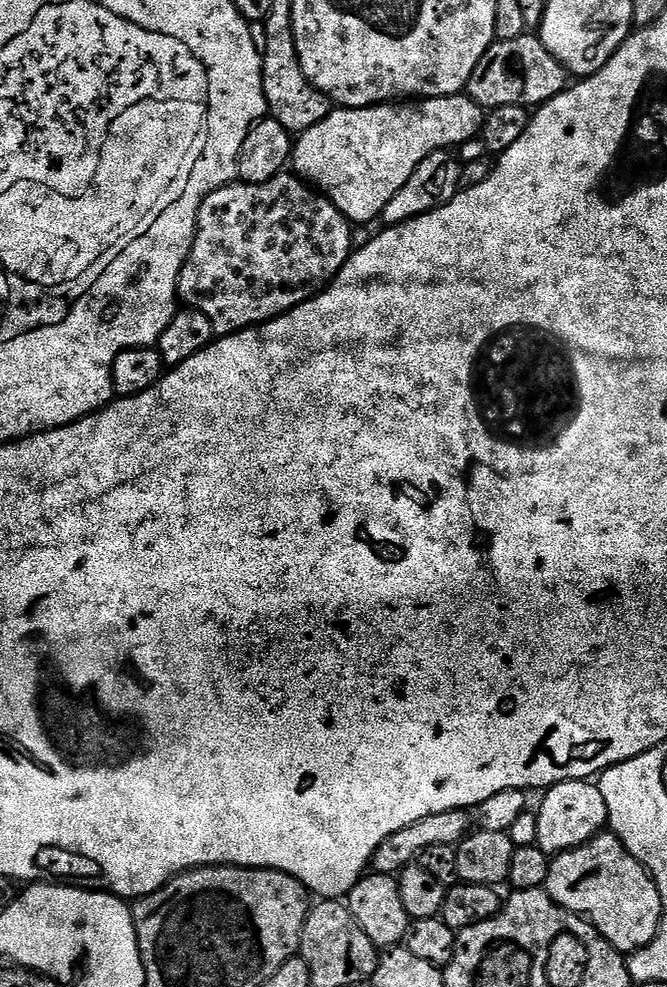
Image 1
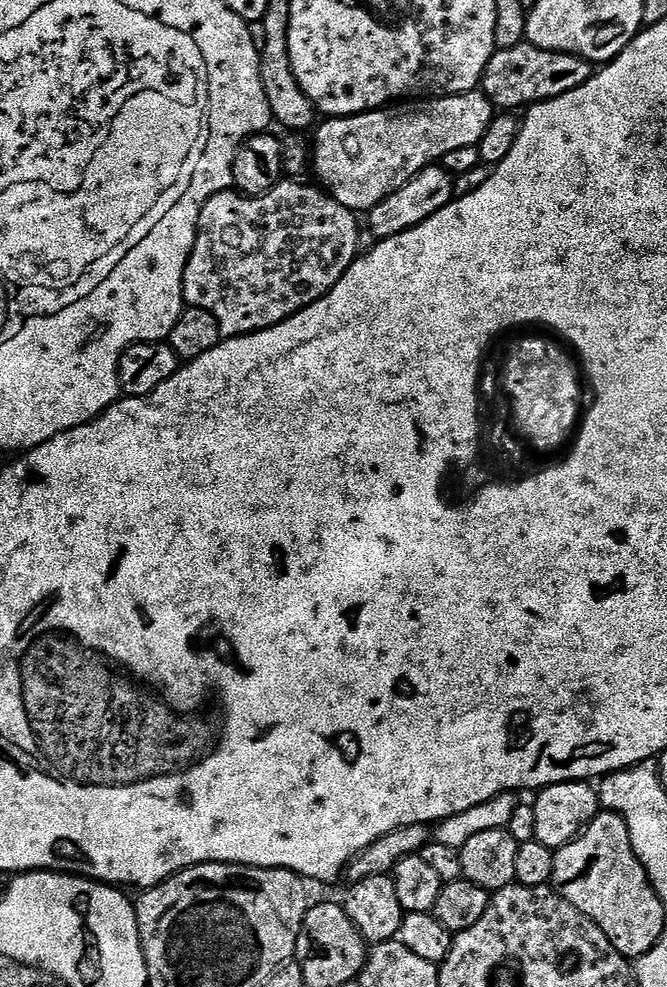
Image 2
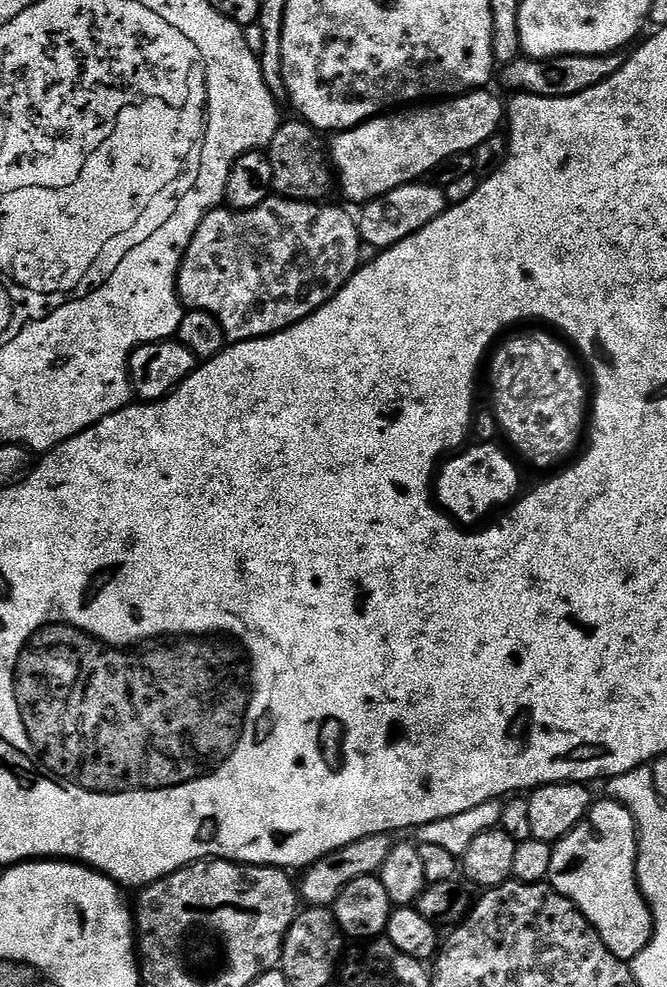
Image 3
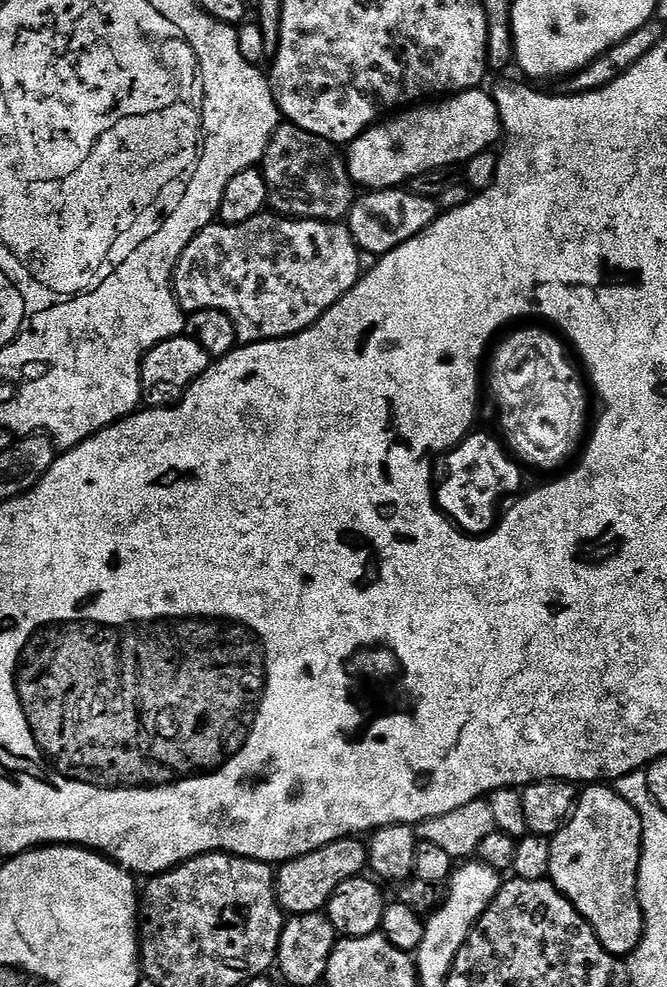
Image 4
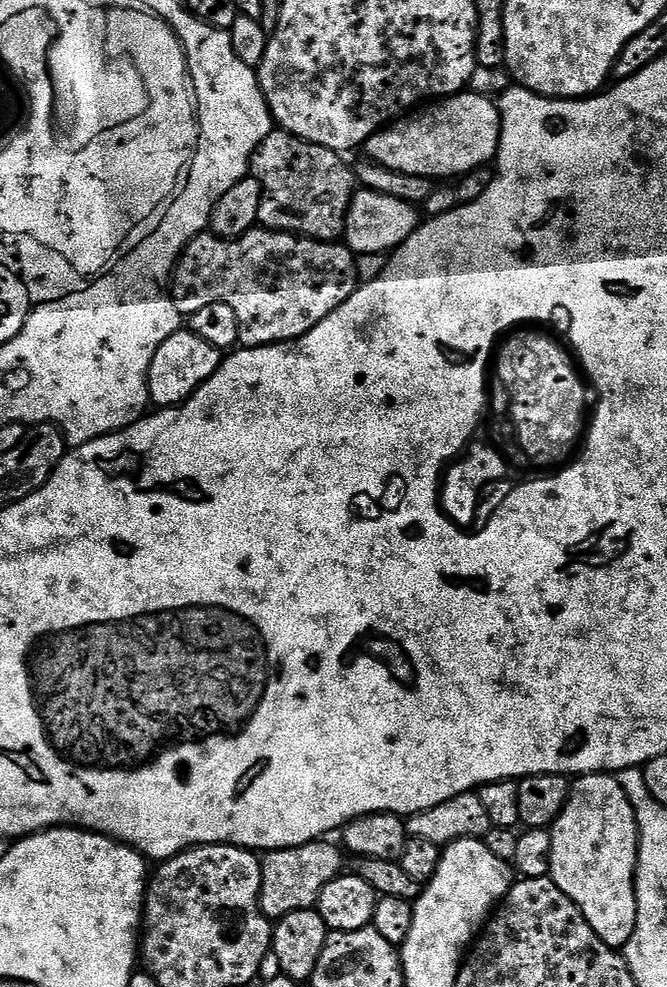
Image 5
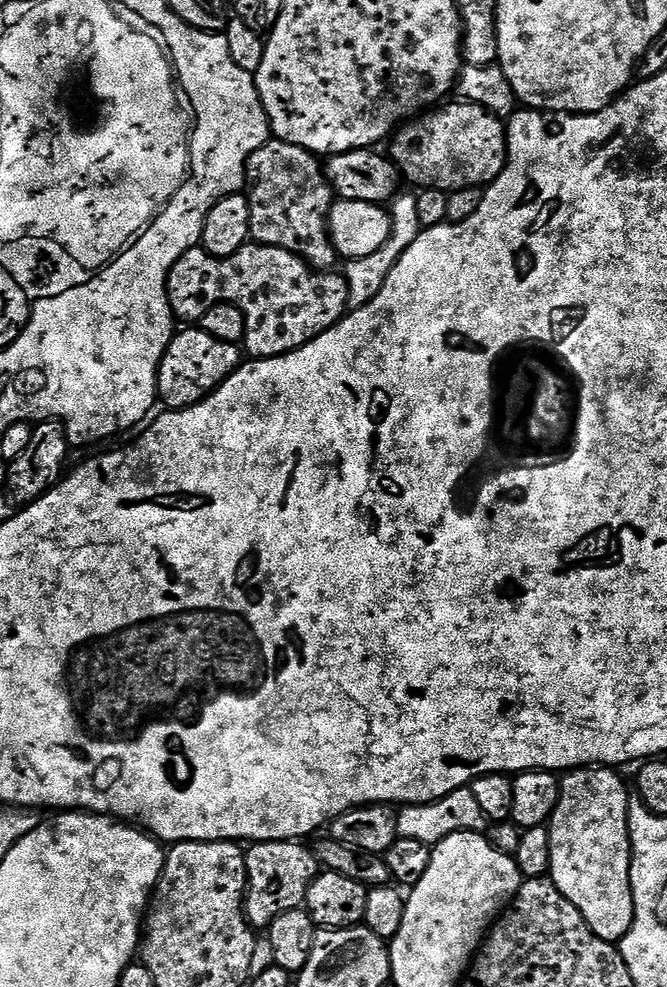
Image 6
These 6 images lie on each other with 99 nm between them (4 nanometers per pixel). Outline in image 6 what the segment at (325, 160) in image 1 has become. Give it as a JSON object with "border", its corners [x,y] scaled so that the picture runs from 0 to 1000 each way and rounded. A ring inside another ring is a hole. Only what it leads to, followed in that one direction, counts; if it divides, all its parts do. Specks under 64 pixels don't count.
{"border":[[[667,104],[607,125],[586,139],[585,161],[610,185],[613,182],[630,190],[685,195],[688,190],[736,186],[756,170],[762,156],[757,123],[720,105],[682,104]]]}

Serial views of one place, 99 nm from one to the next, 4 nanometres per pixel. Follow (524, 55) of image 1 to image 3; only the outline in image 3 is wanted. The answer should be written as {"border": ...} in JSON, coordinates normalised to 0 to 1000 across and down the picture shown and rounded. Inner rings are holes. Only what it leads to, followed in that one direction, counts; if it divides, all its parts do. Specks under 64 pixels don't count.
{"border":[[[910,53],[901,57],[835,57],[825,61],[781,59],[754,66],[747,73],[747,81],[763,89],[768,95],[795,97],[859,97],[868,93],[883,93],[906,81],[930,76],[939,67],[937,58],[930,53]]]}

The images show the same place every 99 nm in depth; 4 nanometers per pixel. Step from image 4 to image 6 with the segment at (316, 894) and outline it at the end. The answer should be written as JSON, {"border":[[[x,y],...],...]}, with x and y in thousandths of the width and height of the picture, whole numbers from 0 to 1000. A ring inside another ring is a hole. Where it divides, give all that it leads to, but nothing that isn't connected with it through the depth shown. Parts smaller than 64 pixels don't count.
{"border":[[[393,851],[370,860],[366,872],[372,882],[372,902],[366,910],[366,926],[379,941],[399,942],[429,922],[451,919],[462,903],[483,882],[474,864],[456,853],[441,851]]]}

